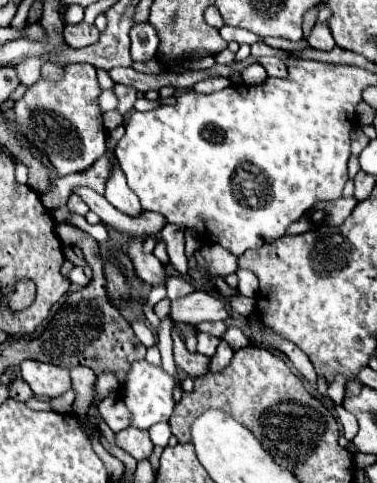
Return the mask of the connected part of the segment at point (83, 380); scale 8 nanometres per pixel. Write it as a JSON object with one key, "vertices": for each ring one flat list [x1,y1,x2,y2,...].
{"vertices":[[76,366,70,370,70,378,72,378,72,388,76,390,74,408,80,416,84,416,92,404,92,386,96,382,96,374,88,366]]}

